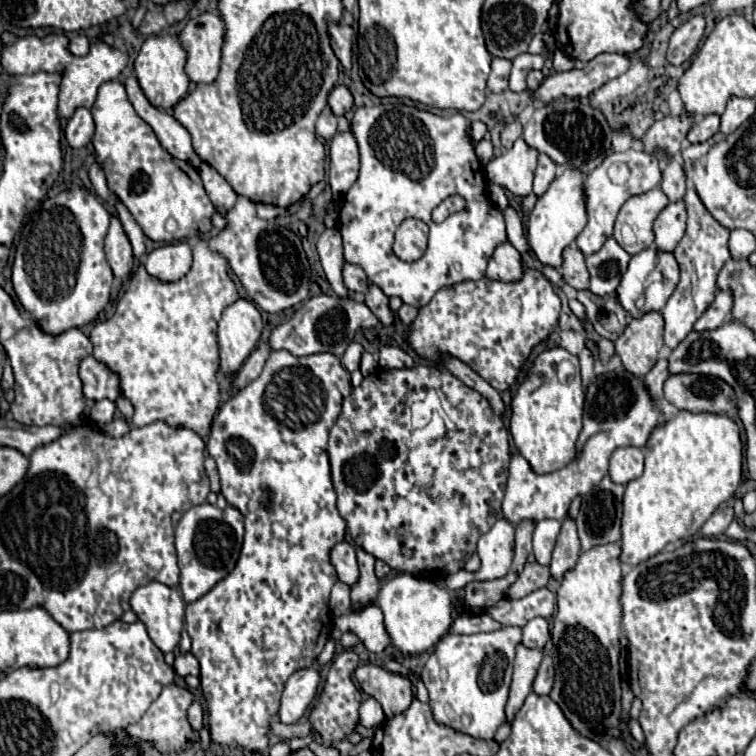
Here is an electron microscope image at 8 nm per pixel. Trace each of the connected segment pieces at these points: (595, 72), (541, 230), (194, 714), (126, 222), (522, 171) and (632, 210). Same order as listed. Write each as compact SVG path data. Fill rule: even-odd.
M603 53L589 61L585 69L571 69L567 73L549 75L535 91L531 91L533 99L541 99L543 103L553 103L559 97L587 97L591 91L607 83L609 79L619 77L629 69L629 57Z
M565 169L561 177L557 177L549 189L537 199L529 223L527 223L527 241L531 251L543 265L551 265L555 269L561 267L561 253L567 245L571 245L577 235L583 231L587 223L585 215L585 201L583 201L583 179L577 169Z
M197 701L189 709L189 721L191 721L191 725L193 725L195 731L203 729L203 709L201 709L201 705Z
M119 199L115 201L115 209L117 209L117 217L121 219L123 229L125 229L127 237L129 237L129 241L131 241L131 245L133 245L135 257L141 259L141 257L145 255L145 235L143 235L139 223L133 219L133 215L129 213L129 209L127 209Z
M517 139L515 145L495 157L485 167L485 179L491 185L501 185L513 195L525 197L533 189L533 171L537 167L535 149L531 149L523 139Z
M655 187L647 193L641 193L641 195L635 195L631 197L619 211L619 217L617 217L617 223L615 223L615 241L631 255L639 253L641 249L647 249L653 245L655 241L655 233L653 233L653 221L657 219L657 215L661 213L661 209L669 203L667 195ZM623 225L629 225L635 235L637 235L637 243L635 245L625 245L621 241L621 227Z

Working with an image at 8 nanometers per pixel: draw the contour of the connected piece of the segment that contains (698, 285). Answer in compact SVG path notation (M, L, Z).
M691 185L687 187L683 201L687 205L687 215L689 215L687 231L673 251L673 255L681 267L681 281L679 281L675 293L669 297L665 309L661 311L661 315L665 315L665 345L669 349L675 349L685 339L685 335L693 331L695 321L713 303L717 273L723 267L723 263L731 257L729 243L727 243L729 229L719 225L719 221L715 221L715 217L711 217L711 213L705 209L705 205L701 203L699 195L695 193L695 189Z

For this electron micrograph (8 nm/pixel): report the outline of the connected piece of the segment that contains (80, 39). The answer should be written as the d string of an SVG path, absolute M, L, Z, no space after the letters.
M75 33L69 39L69 51L73 55L87 55L89 53L89 37L83 33Z

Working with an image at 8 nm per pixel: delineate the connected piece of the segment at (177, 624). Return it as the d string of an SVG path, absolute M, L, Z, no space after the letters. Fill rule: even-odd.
M151 581L131 595L131 609L145 623L151 641L163 651L169 653L179 645L183 619L185 619L185 601L175 589L173 601L171 587Z

